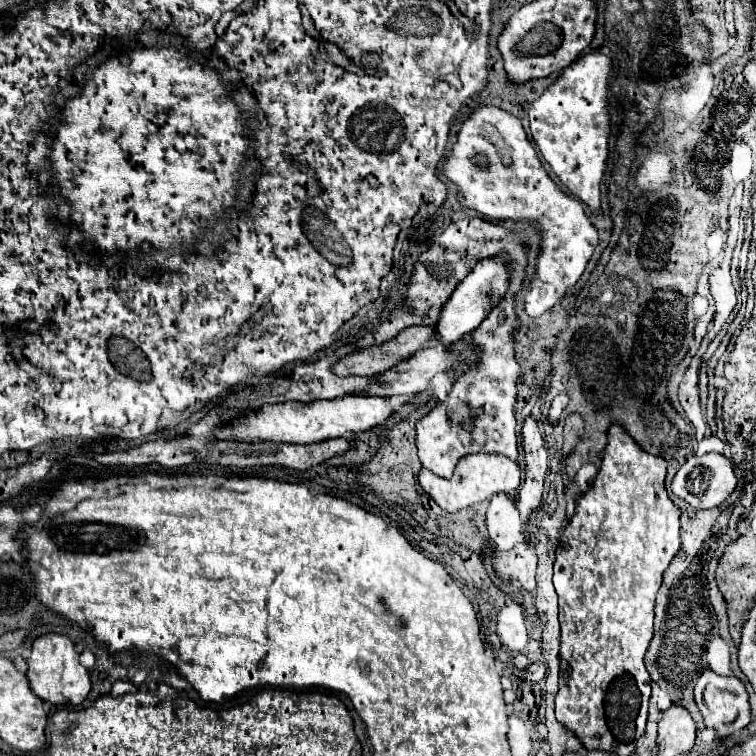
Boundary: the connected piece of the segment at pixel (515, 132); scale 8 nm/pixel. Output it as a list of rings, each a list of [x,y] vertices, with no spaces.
[[[478,106],[474,108],[472,116],[462,124],[458,132],[458,142],[454,144],[452,156],[444,164],[444,174],[450,182],[454,182],[460,190],[458,202],[466,208],[472,208],[476,212],[482,212],[492,218],[500,220],[532,220],[536,222],[544,232],[542,242],[542,254],[536,264],[536,278],[532,282],[530,292],[526,292],[526,312],[528,316],[540,316],[546,310],[550,310],[568,288],[572,288],[582,272],[586,270],[586,264],[598,244],[598,232],[592,226],[590,218],[584,212],[584,206],[576,202],[572,196],[564,194],[554,180],[548,176],[548,172],[542,168],[540,158],[532,144],[526,138],[526,132],[516,116],[512,116],[506,110],[494,108],[494,106]]]

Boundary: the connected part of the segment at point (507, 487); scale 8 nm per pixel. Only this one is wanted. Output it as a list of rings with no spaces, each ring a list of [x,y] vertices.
[[[470,454],[464,456],[456,470],[454,476],[444,480],[432,472],[428,472],[426,468],[420,470],[418,474],[418,482],[424,488],[424,492],[446,512],[458,512],[464,510],[476,502],[482,500],[490,500],[494,494],[512,494],[518,484],[520,484],[520,468],[514,460],[502,456],[502,454]]]

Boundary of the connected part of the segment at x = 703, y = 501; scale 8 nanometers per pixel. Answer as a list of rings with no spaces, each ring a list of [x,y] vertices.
[[[704,454],[704,456],[690,456],[672,480],[672,492],[688,502],[694,508],[716,508],[720,506],[736,488],[736,474],[732,470],[732,462],[724,454]]]

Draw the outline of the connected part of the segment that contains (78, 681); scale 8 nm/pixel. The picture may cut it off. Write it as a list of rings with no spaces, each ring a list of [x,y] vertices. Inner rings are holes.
[[[42,634],[34,640],[28,662],[28,682],[36,696],[40,696],[44,702],[50,702],[54,706],[72,704],[78,706],[88,698],[90,692],[90,676],[88,670],[80,664],[78,652],[74,650],[74,644],[68,636],[62,634]]]

